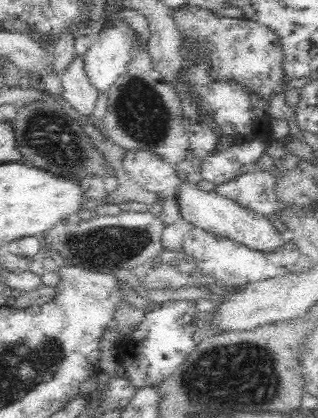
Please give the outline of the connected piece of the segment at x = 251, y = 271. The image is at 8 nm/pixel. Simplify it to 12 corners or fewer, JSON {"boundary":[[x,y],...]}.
{"boundary":[[194,226],[182,248],[222,287],[290,273],[291,236],[261,251]]}

